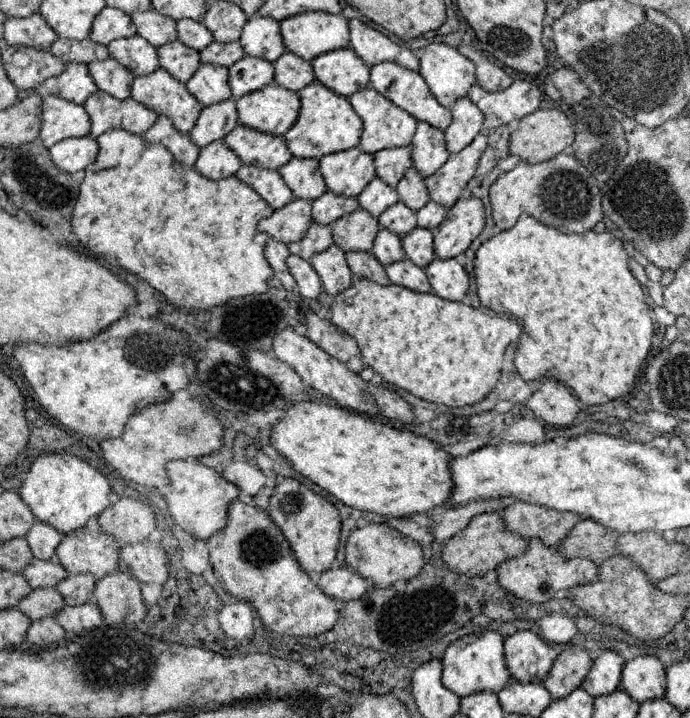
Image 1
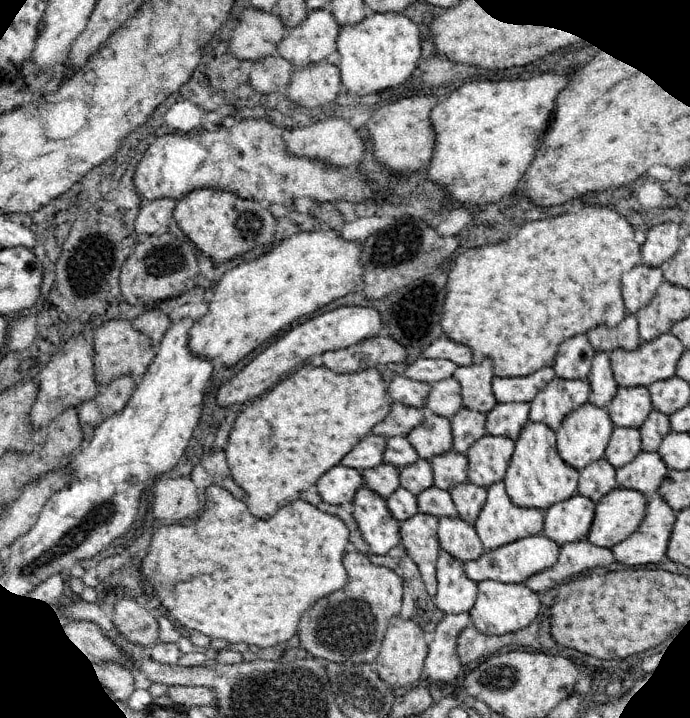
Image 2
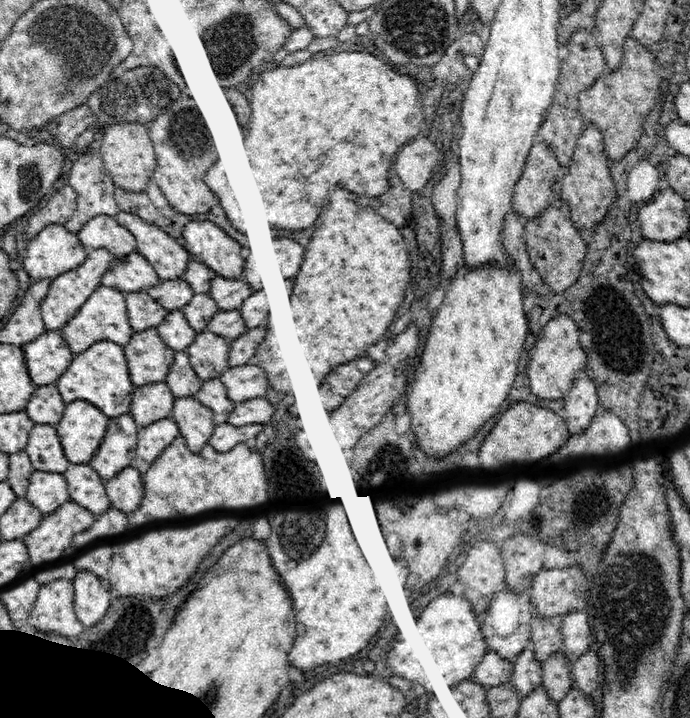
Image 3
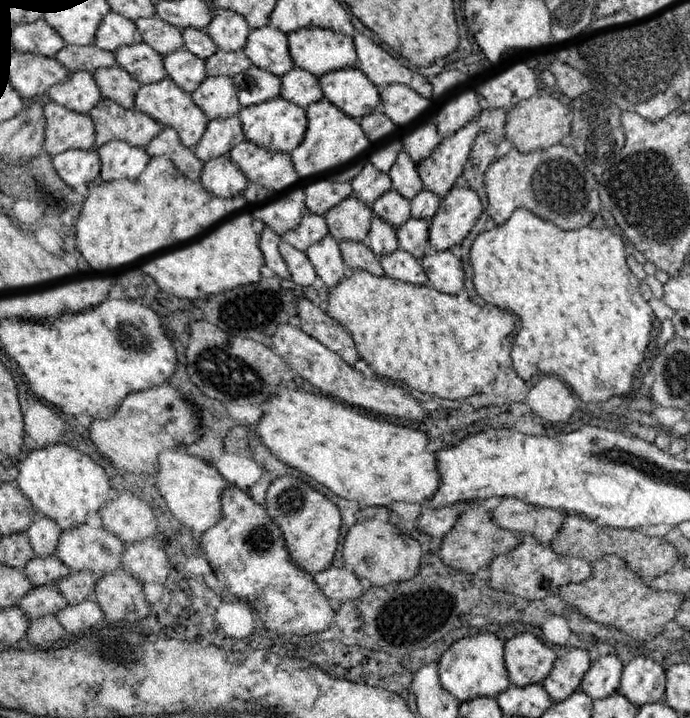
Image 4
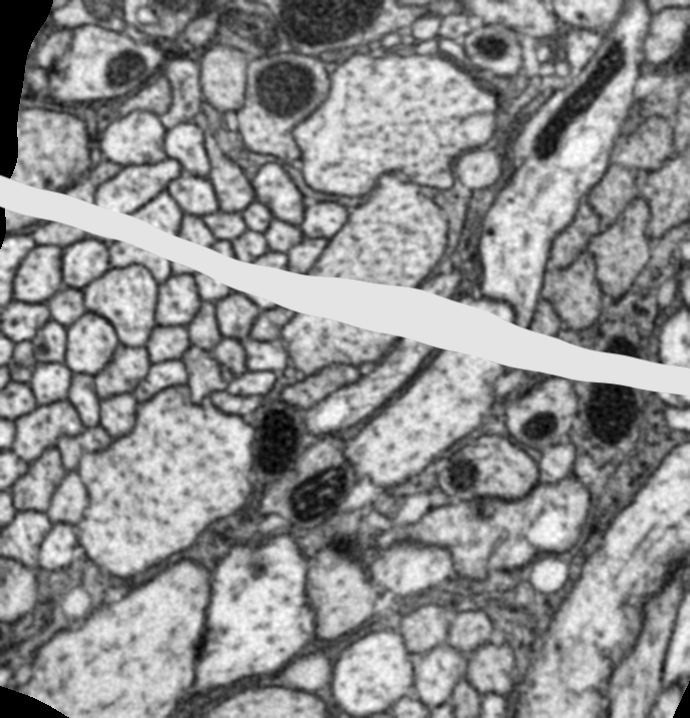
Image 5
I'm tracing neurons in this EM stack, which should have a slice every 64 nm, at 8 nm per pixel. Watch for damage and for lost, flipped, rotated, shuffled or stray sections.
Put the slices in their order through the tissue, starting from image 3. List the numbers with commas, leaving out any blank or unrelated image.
3, 1, 4, 5, 2

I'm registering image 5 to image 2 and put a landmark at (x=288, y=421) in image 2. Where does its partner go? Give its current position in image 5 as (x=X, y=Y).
(x=394, y=263)

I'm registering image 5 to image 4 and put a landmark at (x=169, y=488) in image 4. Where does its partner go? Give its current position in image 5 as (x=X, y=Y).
(x=405, y=580)

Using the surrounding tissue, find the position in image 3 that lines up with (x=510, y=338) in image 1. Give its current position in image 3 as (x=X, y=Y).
(x=351, y=198)

